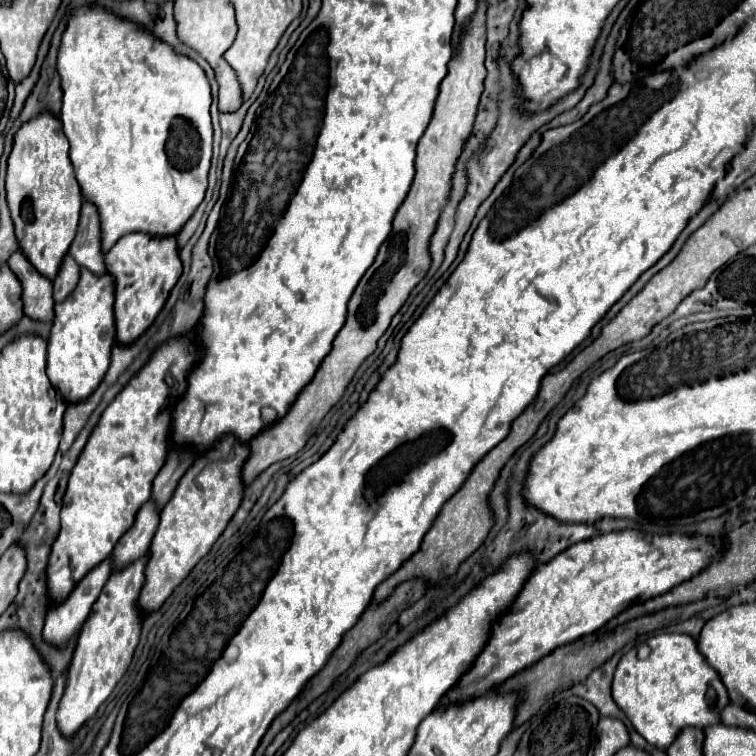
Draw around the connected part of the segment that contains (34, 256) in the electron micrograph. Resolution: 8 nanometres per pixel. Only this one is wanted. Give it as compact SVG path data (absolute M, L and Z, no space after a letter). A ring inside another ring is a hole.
M42 114L26 122L16 132L14 146L8 158L6 192L22 254L44 278L54 280L74 240L82 208L82 194L68 158L68 140L62 132L60 120L50 114ZM24 202L30 202L32 206L30 218L22 216Z

